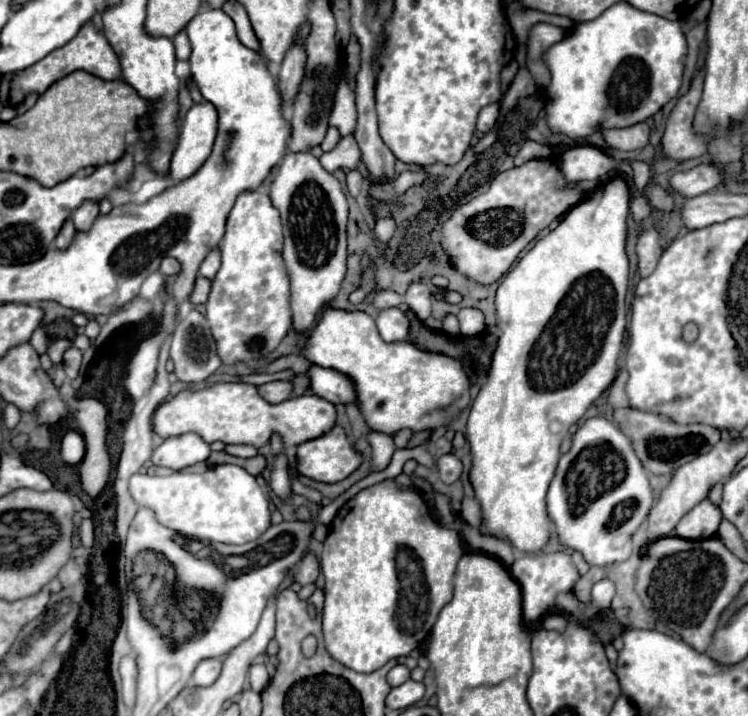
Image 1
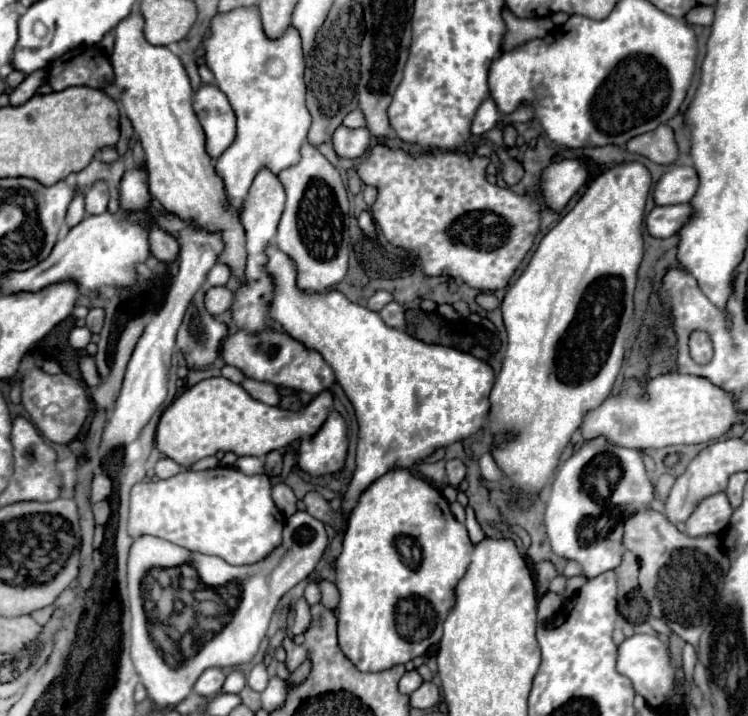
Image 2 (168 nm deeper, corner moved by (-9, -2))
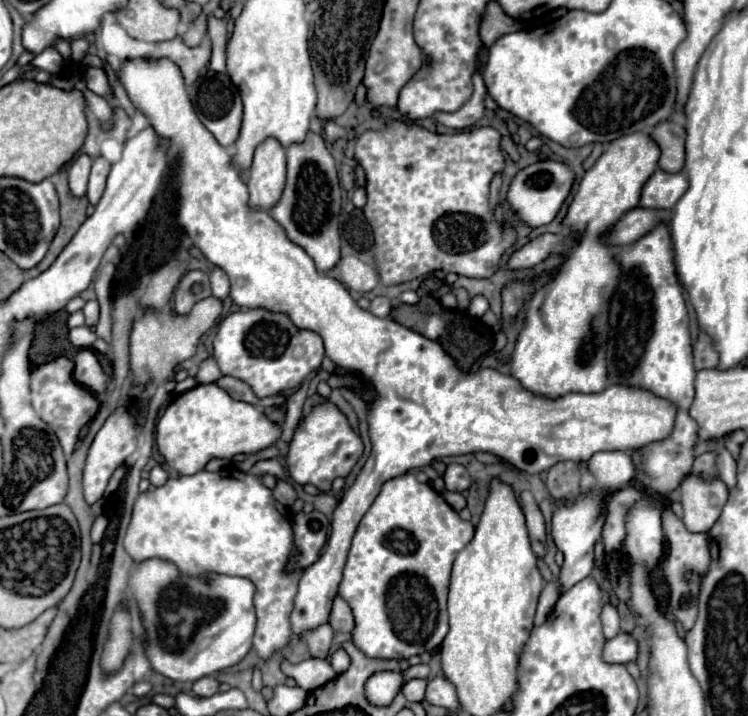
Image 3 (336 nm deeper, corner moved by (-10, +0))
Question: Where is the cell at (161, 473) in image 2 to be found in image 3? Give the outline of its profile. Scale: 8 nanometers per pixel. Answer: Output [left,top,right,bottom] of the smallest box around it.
[150,466,168,486]

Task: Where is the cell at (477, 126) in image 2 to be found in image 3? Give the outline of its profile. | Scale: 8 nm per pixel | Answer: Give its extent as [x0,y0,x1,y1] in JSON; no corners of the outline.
[434,74,486,130]

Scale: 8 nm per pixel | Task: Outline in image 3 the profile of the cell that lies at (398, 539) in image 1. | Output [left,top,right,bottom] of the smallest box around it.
[338,472,472,660]

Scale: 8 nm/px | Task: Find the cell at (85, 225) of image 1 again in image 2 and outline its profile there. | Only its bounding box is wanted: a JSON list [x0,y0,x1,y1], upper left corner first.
[85,180,109,214]

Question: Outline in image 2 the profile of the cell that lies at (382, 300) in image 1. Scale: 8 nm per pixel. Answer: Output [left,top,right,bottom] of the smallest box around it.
[367,290,393,312]

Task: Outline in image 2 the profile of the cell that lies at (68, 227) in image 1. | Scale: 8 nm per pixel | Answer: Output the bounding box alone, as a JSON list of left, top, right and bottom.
[65,188,85,228]

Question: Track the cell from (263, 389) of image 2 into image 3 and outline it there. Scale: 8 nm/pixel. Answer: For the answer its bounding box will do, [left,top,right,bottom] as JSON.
[216,376,260,406]

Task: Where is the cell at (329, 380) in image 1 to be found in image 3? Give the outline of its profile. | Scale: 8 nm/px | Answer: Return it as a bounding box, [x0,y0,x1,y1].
[214,310,324,398]

